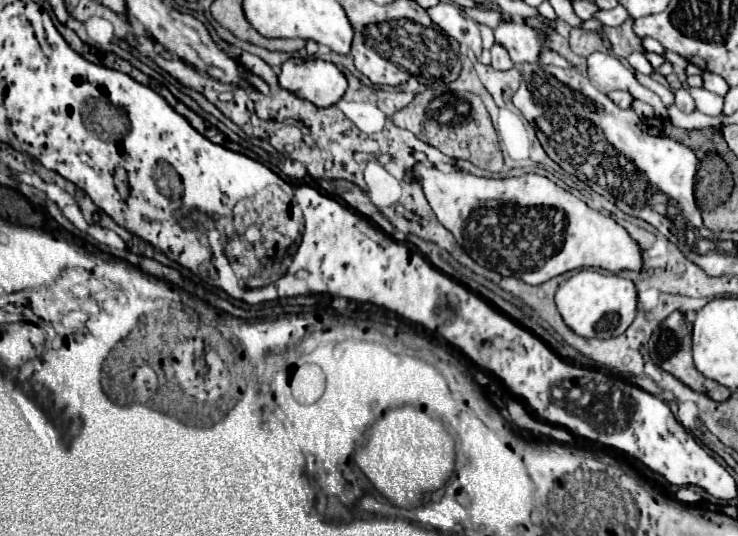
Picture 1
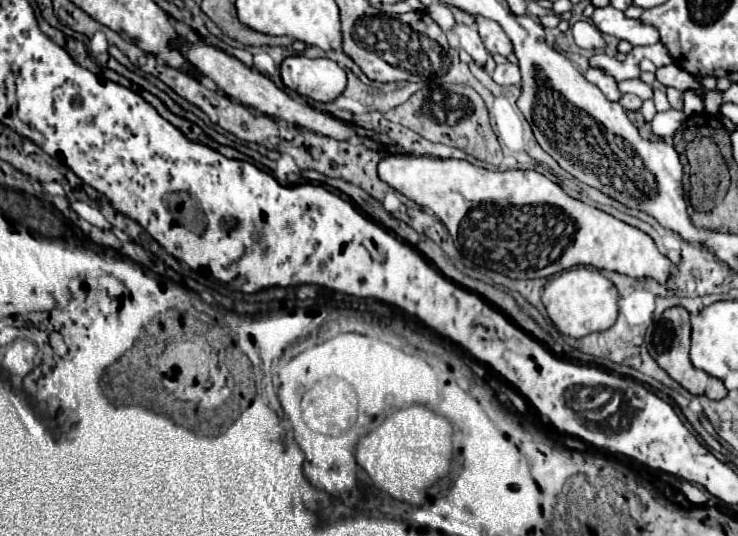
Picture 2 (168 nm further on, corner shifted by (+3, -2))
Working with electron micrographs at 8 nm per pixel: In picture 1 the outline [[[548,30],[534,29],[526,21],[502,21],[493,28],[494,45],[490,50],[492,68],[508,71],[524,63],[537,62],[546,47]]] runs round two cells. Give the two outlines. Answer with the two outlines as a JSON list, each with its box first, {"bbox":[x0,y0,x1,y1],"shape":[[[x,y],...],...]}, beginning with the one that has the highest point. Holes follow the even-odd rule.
[{"bbox":[493,21,548,67],"shape":[[[502,21],[493,28],[495,43],[508,51],[513,63],[520,67],[524,63],[537,62],[546,47],[548,30],[534,29],[526,21]]]},{"bbox":[490,43,516,71],"shape":[[[497,43],[492,45],[490,53],[492,57],[492,68],[495,68],[498,71],[508,71],[516,66],[508,55],[508,51],[506,51],[504,47],[497,45]]]}]

